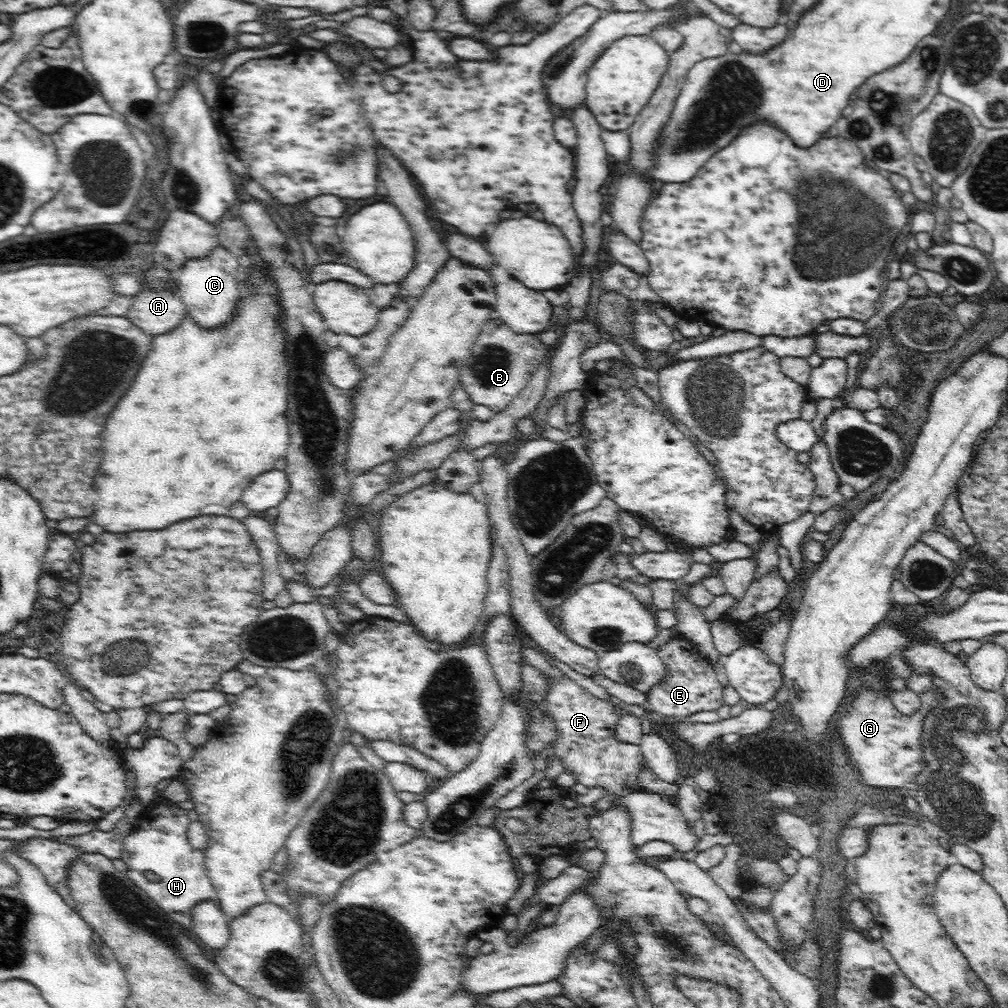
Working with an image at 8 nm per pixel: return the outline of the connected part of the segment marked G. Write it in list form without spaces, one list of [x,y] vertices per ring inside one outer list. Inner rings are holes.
[[[862,688],[852,704],[842,704],[838,718],[840,740],[846,744],[848,754],[856,764],[856,770],[860,770],[858,774],[864,784],[878,788],[904,788],[906,784],[914,782],[918,772],[926,768],[926,762],[920,758],[923,746],[920,740],[924,736],[926,712],[932,711],[938,700],[939,692],[931,688],[921,696],[921,709],[912,716],[905,716],[896,708],[890,708],[890,700],[886,696],[876,696],[872,690]]]

